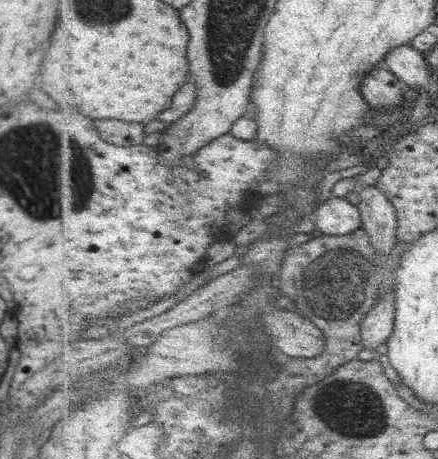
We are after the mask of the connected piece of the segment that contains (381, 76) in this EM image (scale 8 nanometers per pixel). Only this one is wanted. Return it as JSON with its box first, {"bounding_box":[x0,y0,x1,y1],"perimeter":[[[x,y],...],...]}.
{"bounding_box":[363,66,406,109],"perimeter":[[[379,66],[363,82],[363,93],[367,101],[378,109],[401,108],[406,102],[404,81],[390,69]]]}

